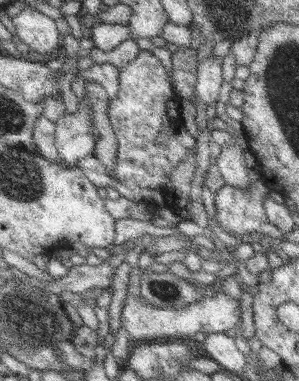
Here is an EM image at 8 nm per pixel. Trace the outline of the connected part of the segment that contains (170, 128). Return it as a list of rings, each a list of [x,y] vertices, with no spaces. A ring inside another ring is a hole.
[[[148,50],[140,51],[138,56],[132,62],[124,64],[118,73],[120,74],[120,90],[116,99],[109,102],[107,110],[112,130],[117,138],[116,165],[114,165],[112,176],[120,185],[127,186],[130,190],[144,190],[145,193],[148,188],[164,190],[170,181],[170,173],[174,171],[174,167],[190,155],[190,148],[182,145],[177,138],[177,131],[181,124],[180,99],[172,89],[168,72],[162,62]],[[160,133],[168,139],[162,145],[157,142]]]

